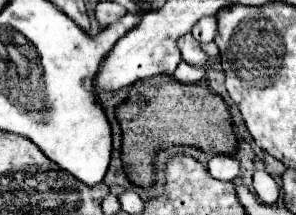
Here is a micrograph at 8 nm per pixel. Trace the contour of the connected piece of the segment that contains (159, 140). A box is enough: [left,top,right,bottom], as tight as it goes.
[116,76,238,188]

